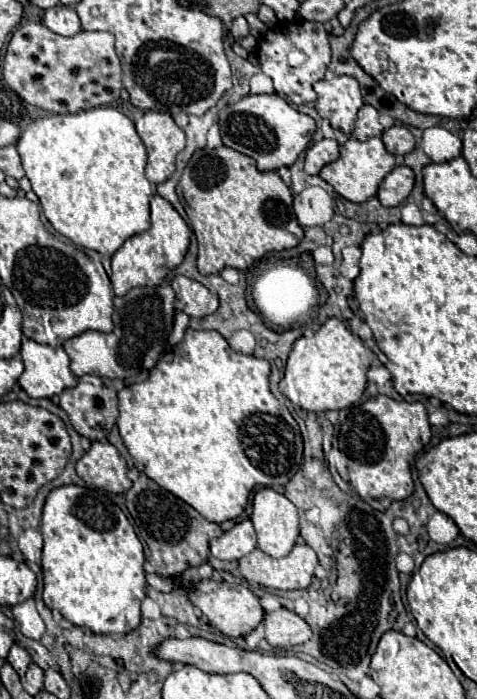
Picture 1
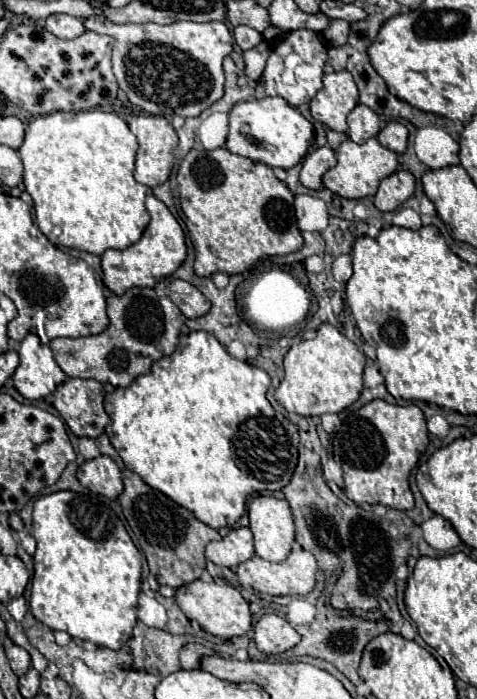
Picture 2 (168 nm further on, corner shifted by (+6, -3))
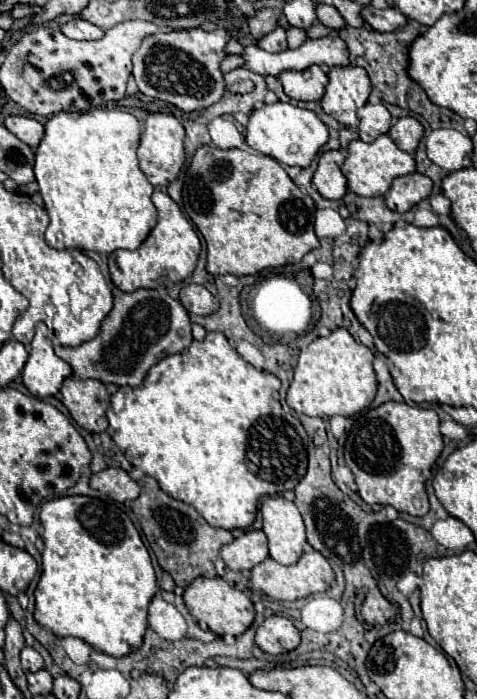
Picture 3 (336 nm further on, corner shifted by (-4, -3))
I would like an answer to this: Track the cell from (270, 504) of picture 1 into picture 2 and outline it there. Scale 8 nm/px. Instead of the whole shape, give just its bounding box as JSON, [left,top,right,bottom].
[247,496,295,562]

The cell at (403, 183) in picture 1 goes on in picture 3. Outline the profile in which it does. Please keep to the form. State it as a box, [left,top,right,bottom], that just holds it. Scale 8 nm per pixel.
[385,172,431,212]

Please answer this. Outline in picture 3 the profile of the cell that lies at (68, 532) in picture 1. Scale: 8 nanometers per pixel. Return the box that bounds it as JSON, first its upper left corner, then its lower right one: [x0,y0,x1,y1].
[34,496,157,656]

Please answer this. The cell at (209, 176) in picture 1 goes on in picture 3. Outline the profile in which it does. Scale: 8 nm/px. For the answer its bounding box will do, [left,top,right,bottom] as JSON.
[183,148,319,276]

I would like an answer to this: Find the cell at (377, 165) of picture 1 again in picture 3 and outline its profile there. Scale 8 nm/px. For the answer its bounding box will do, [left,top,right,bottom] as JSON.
[341,134,415,196]

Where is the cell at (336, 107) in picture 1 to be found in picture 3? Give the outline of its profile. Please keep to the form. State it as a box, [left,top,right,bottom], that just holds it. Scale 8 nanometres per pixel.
[321,66,371,128]

